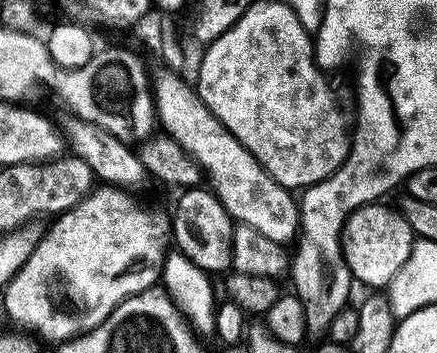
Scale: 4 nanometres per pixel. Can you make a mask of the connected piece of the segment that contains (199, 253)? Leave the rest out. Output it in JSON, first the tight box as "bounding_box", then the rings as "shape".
{"bounding_box":[172,188,235,272],"shape":[[[186,188],[181,191],[178,198],[178,207],[172,214],[172,242],[177,249],[192,264],[200,269],[213,272],[222,270],[226,272],[234,264],[234,228],[235,221],[230,217],[229,212],[220,204],[220,200],[209,189]]]}

